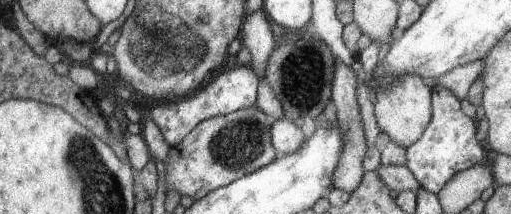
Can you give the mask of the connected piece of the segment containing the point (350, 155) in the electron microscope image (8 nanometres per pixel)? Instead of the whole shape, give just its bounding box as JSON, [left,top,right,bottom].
[332,57,367,193]

